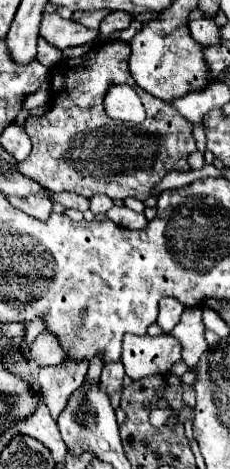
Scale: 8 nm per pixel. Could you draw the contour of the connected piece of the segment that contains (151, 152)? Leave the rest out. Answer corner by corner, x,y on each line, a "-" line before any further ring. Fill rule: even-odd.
107,41
95,45
89,53
85,53
79,59
71,61
61,61
59,65
53,67
51,71
51,89
53,89
53,103
49,105
49,111
43,115
33,115
27,117
25,121
25,131
31,137
33,151
31,155
19,163
19,171
23,175
33,177
47,189
61,193
61,191
71,191
81,197
91,199
95,193
103,193
111,199
125,199
125,197
135,197
139,201
145,201
147,197
153,195
155,183
159,183
169,171
189,171
189,153
195,151
195,137
193,137
193,125
173,111
171,103
165,103
147,91
143,91
131,77
127,69
127,59
129,59
129,45
125,41
-
127,83
129,87
135,89
135,93
141,97
141,103
145,107
145,121
143,123
123,123
117,119
111,119
103,111
103,97
107,95
111,85
123,85

